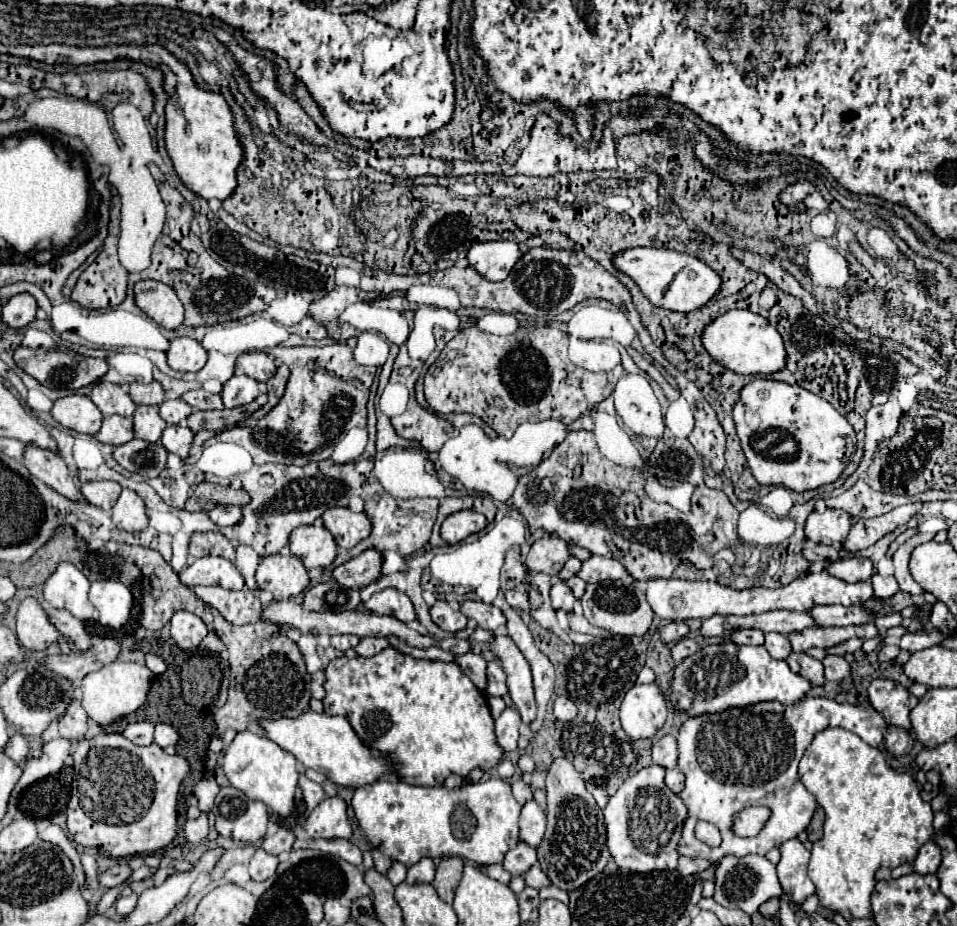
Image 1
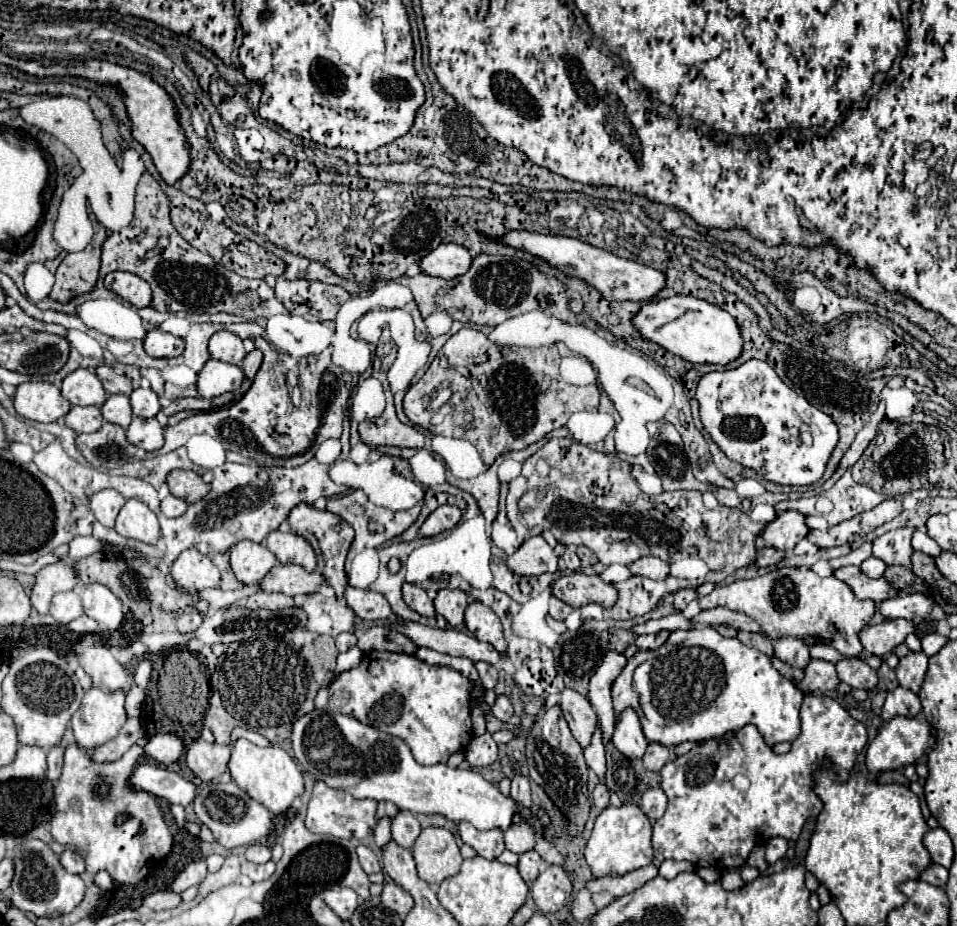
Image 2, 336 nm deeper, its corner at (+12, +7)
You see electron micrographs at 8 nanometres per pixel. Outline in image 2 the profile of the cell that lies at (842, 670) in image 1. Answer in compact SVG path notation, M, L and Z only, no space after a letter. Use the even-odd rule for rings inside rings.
M851 657L851 659L841 659L837 663L837 673L843 683L847 683L853 689L865 689L865 691L875 691L879 677L877 671L873 671L863 659Z

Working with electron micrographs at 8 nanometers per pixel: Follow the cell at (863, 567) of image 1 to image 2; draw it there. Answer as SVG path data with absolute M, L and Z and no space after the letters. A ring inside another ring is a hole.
M839 567L839 571L835 571L835 577L847 583L857 599L871 599L875 603L881 603L885 599L897 597L897 589L885 577L869 579L861 573L859 567Z

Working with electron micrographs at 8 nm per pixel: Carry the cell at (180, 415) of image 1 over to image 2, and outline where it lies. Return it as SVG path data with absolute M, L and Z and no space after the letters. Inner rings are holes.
M137 387L129 395L129 401L131 401L133 415L137 415L137 417L155 417L157 411L161 409L159 397L157 397L157 393L153 389Z

